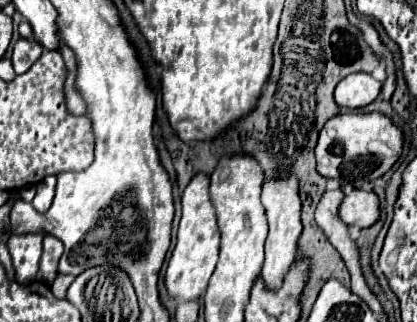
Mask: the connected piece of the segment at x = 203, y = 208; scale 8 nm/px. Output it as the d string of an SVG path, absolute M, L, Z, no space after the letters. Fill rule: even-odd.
M198 172L184 188L184 194L182 194L182 218L178 228L178 240L166 270L166 288L168 288L168 294L174 296L176 300L200 298L202 292L208 288L208 280L218 260L220 232L216 224L216 212L210 202L208 186L210 186L210 176L206 176L204 172Z

